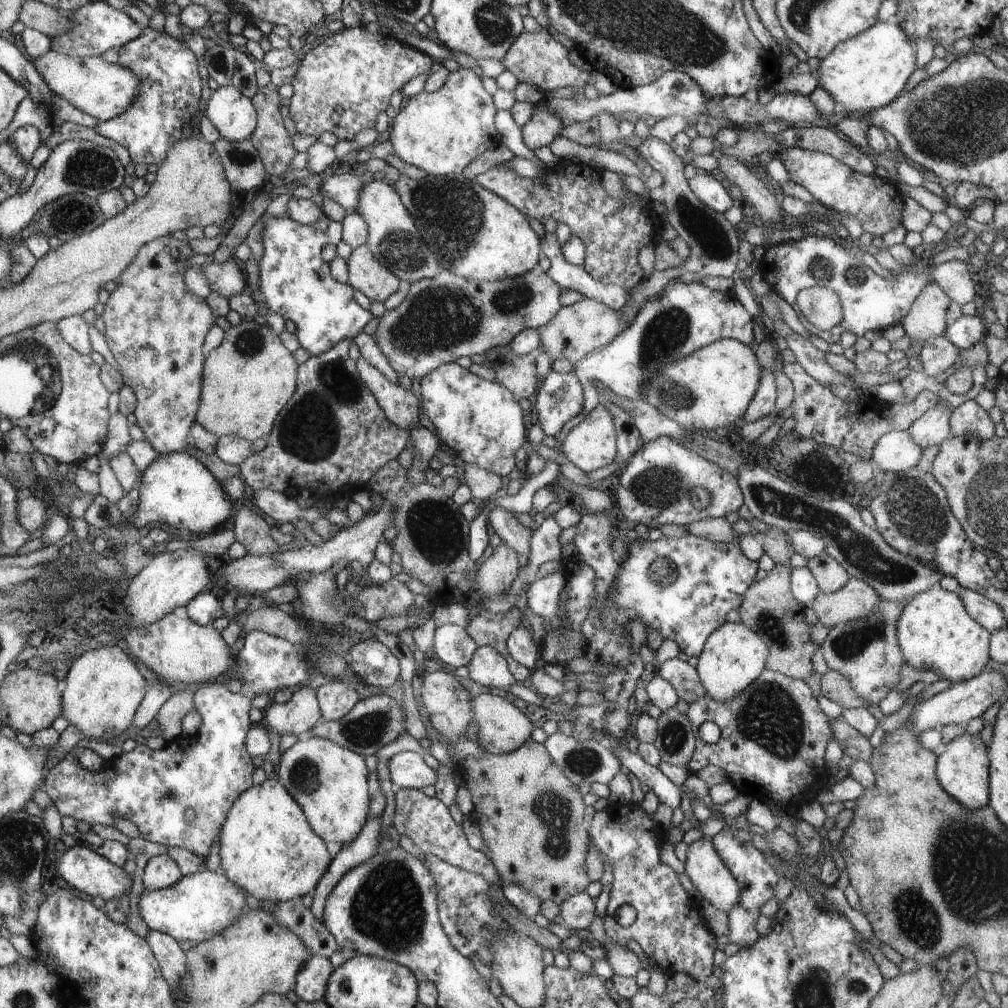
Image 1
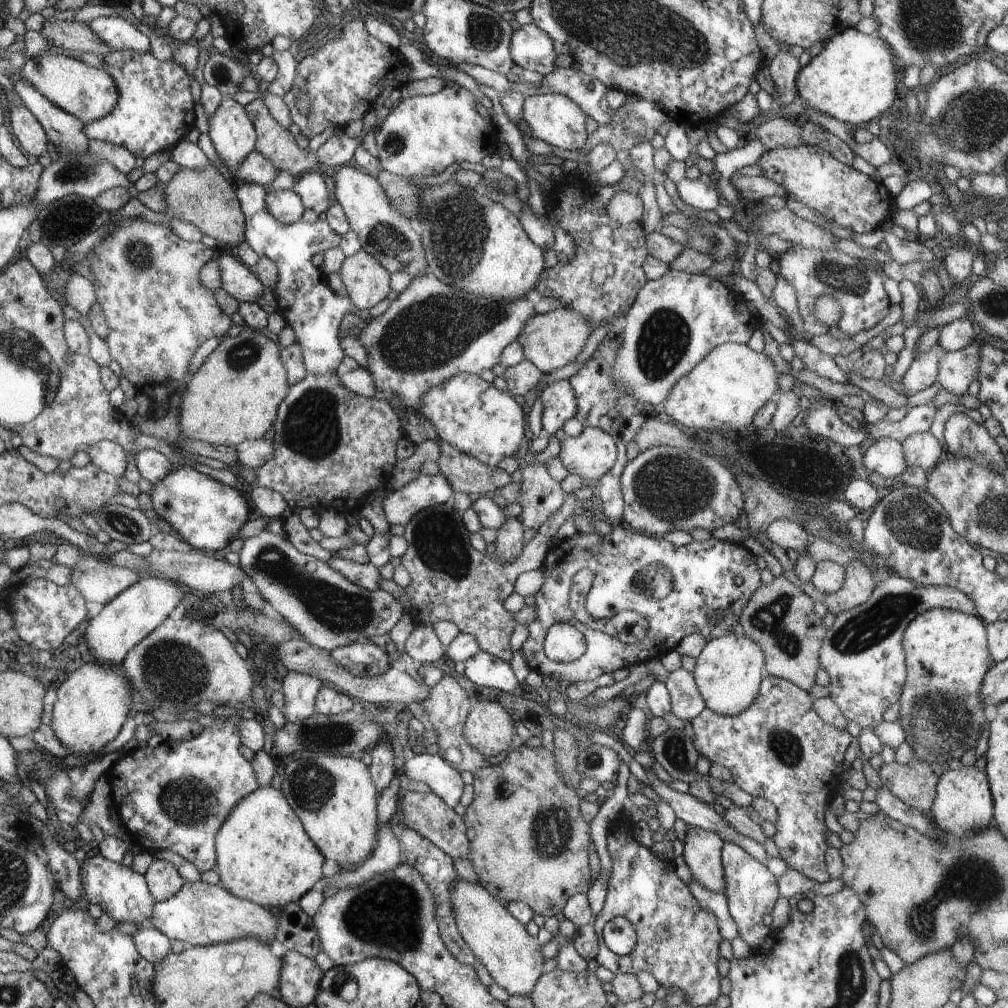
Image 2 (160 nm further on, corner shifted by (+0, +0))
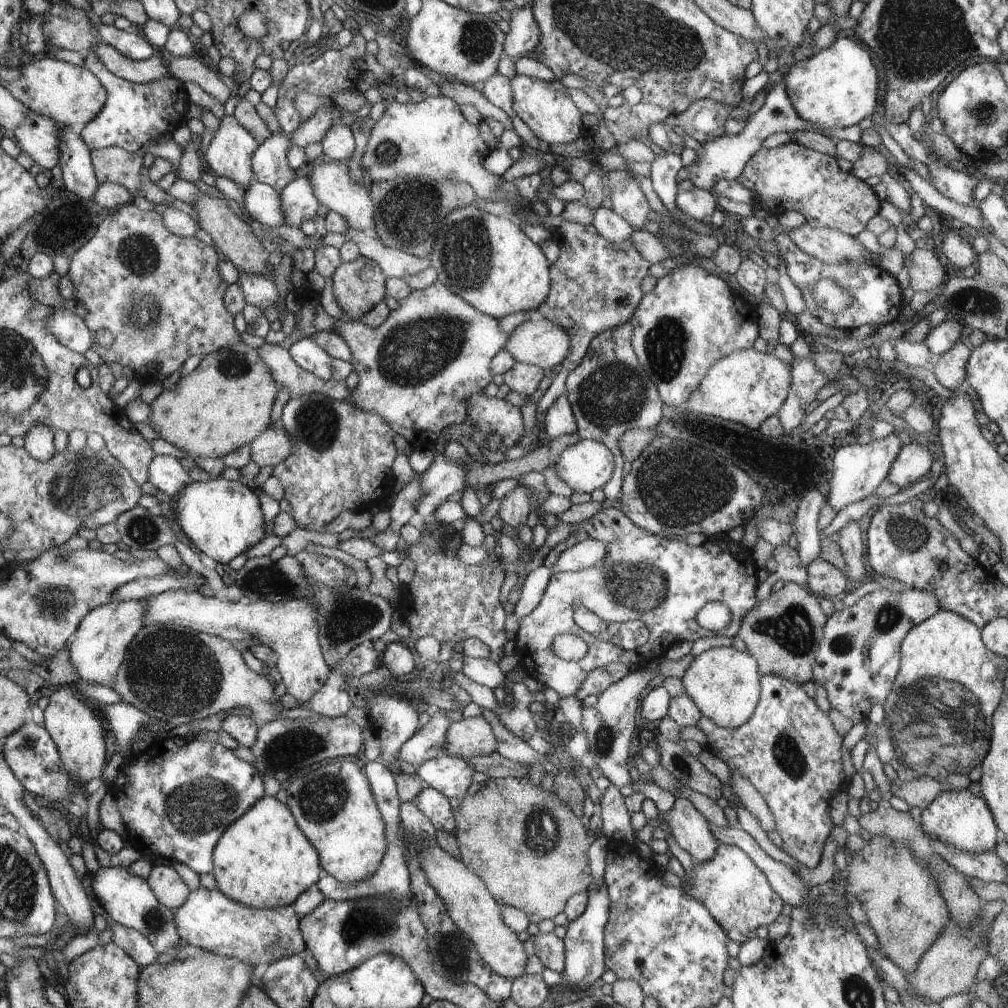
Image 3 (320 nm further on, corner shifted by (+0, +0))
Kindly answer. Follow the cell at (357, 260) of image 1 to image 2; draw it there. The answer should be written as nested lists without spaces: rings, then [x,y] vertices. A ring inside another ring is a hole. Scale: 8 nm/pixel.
[[[364,249],[346,257],[338,273],[346,286],[347,297],[363,311],[369,312],[391,290],[391,272]]]

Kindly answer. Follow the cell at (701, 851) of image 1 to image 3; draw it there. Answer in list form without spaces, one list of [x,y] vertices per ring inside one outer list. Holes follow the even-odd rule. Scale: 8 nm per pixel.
[[[677,798],[675,806],[665,812],[665,818],[670,824],[672,838],[678,842],[680,848],[691,854],[694,862],[709,861],[715,855],[718,840],[713,835],[709,822],[694,808],[692,802]]]

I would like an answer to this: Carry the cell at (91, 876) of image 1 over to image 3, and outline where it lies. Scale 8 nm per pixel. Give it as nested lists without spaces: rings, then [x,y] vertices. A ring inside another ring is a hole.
[[[102,867],[91,880],[93,894],[101,905],[117,923],[143,934],[155,946],[158,954],[180,946],[182,935],[175,923],[174,910],[164,906],[158,900],[155,891],[149,886],[147,879],[133,875],[129,869],[122,867]]]

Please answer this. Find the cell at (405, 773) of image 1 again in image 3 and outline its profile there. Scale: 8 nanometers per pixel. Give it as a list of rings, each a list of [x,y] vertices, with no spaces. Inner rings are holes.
[[[443,754],[436,759],[428,759],[416,768],[416,773],[425,786],[435,788],[449,799],[462,799],[472,784],[475,770],[466,759]]]

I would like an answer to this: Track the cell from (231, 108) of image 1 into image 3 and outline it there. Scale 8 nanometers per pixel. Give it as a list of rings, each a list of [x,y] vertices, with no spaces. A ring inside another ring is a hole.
[[[223,116],[208,151],[202,156],[205,168],[217,177],[230,179],[244,188],[252,182],[252,152],[261,144],[233,116]]]

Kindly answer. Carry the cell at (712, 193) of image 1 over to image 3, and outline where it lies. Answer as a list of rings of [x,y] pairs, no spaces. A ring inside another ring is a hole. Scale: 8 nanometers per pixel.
[[[694,188],[690,191],[680,191],[675,203],[688,218],[710,224],[712,214],[720,208],[717,197],[713,191],[708,192],[704,189]]]

